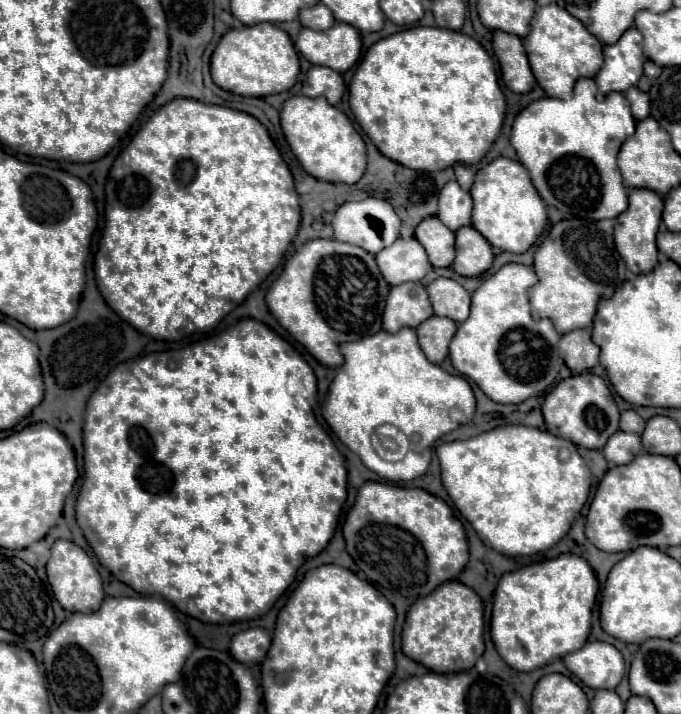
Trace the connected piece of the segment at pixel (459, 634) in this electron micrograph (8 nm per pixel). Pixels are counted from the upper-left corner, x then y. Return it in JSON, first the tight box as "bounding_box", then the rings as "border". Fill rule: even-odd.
{"bounding_box":[401,580,485,674],"border":[[[451,580],[443,586],[437,586],[431,594],[417,598],[407,612],[407,620],[401,630],[401,646],[405,656],[439,674],[473,668],[485,650],[483,604],[475,590]]]}

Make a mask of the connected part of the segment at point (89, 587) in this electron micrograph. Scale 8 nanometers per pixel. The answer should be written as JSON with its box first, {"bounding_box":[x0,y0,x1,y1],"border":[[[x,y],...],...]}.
{"bounding_box":[47,540,105,612],"border":[[[57,540],[51,548],[51,558],[47,562],[47,580],[53,588],[57,602],[69,612],[95,612],[99,610],[105,594],[99,572],[95,570],[91,558],[83,548],[69,540]]]}

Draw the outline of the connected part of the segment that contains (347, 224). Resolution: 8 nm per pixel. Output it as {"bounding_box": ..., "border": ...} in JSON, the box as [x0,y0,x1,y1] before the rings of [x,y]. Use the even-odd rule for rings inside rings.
{"bounding_box":[331,198,401,254],"border":[[[365,198],[361,202],[345,202],[335,212],[335,218],[331,224],[333,224],[335,240],[361,246],[369,254],[377,254],[379,250],[383,250],[391,242],[395,242],[399,238],[399,228],[401,228],[401,220],[397,218],[393,206],[379,198]]]}

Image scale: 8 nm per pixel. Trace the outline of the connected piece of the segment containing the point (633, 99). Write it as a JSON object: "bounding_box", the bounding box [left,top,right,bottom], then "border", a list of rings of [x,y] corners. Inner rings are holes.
{"bounding_box":[625,88,649,120],"border":[[[631,88],[625,92],[625,98],[629,100],[631,104],[631,112],[637,120],[643,120],[649,116],[649,96],[645,92],[641,92],[639,88]]]}

